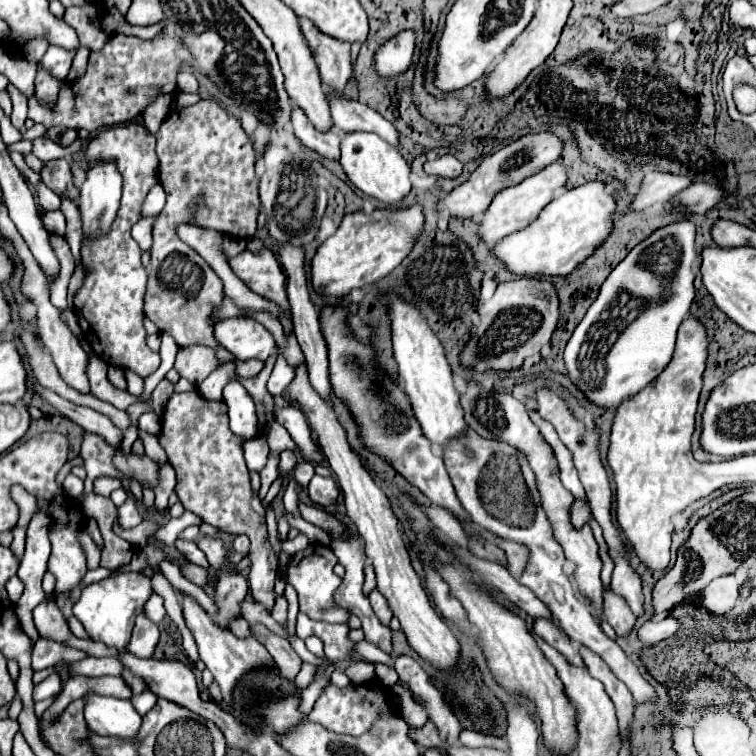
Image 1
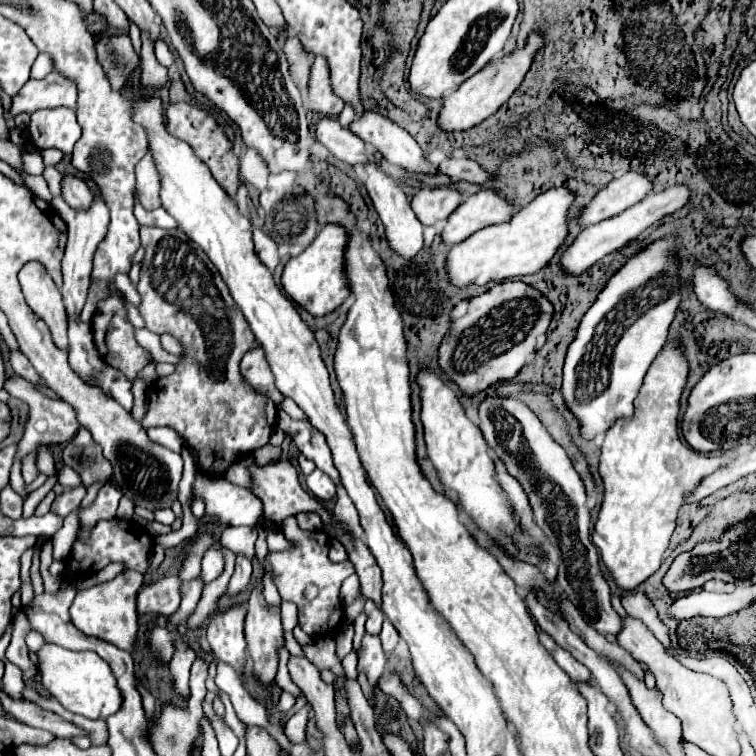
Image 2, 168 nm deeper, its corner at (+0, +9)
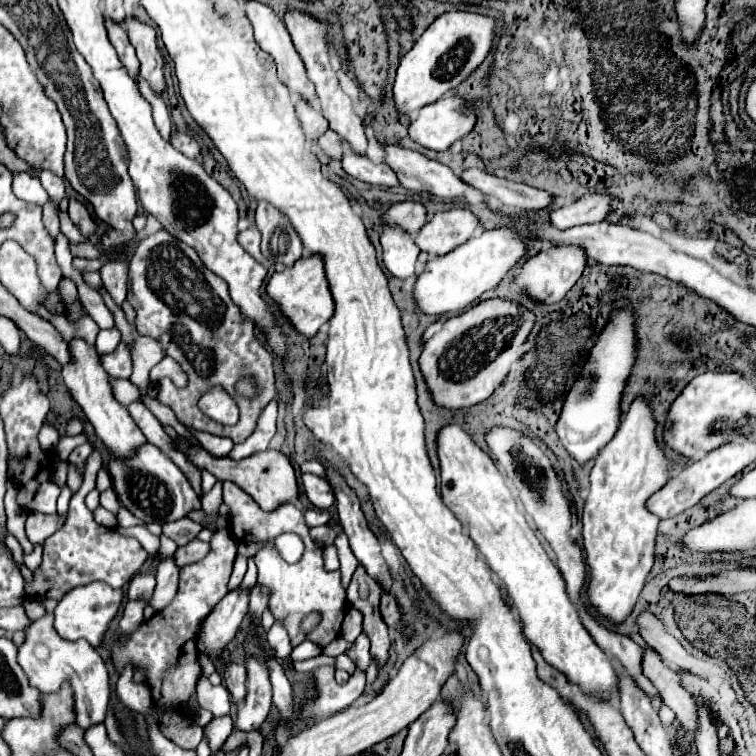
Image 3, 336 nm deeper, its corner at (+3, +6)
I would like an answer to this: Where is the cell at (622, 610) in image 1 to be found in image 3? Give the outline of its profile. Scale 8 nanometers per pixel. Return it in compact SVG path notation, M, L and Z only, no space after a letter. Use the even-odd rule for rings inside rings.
M644 649L642 673L658 689L664 705L676 711L676 721L680 723L680 727L688 735L694 735L698 729L698 719L700 719L698 715L700 699L682 685L682 675L670 669L666 661L662 659L662 655L654 649Z

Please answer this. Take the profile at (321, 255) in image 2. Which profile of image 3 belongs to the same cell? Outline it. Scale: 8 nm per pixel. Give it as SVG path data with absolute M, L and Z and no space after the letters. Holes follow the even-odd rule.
M308 255L298 259L292 267L286 267L284 271L276 271L266 287L268 295L280 305L282 313L290 319L290 323L296 327L298 333L312 337L318 333L318 329L330 321L334 315L334 299L326 281L324 271L324 259L320 255Z

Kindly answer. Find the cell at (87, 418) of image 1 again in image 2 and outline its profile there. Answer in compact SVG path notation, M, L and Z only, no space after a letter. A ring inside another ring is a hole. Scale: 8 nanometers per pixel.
M9 350L9 352L11 352L11 356L9 356L9 364L11 364L13 372L19 374L19 376L23 376L25 380L29 380L31 384L37 386L41 380L39 380L39 376L37 376L35 368L31 366L31 362L27 360L27 356L23 356L21 350Z

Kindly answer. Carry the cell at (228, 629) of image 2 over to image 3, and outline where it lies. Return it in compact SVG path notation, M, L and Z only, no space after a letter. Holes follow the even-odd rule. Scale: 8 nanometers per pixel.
M228 661L224 663L224 685L228 687L230 695L232 695L232 701L234 703L240 703L246 695L246 667L234 663L234 661Z

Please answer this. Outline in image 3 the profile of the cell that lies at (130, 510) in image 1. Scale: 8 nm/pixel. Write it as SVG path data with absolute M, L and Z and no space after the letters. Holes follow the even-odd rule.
M108 489L108 491L104 491L104 493L100 493L100 505L104 507L104 509L108 509L108 511L112 511L114 515L120 511L120 501L116 499L116 493L112 491L112 489Z

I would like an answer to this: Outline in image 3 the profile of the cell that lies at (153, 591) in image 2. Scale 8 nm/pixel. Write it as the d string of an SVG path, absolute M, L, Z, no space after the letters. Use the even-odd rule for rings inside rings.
M140 573L136 575L130 585L128 585L128 599L136 601L136 599L144 599L146 603L152 599L152 593L154 593L154 587L156 587L156 579L154 575L150 573Z

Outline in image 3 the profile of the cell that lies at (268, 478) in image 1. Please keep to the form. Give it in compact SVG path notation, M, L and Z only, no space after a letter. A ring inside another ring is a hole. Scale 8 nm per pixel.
M236 587L228 591L226 597L210 611L204 621L204 653L210 657L220 657L228 641L238 631L244 615L248 613L248 597L252 589Z

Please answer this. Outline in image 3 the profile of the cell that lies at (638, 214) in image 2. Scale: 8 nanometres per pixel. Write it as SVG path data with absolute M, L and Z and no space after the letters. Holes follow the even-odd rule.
M560 245L560 247L552 247L548 251L540 251L534 257L530 257L522 271L516 277L516 285L522 287L534 301L542 301L542 303L556 303L560 301L570 289L572 285L582 277L582 271L588 265L588 257L586 251L578 245Z

